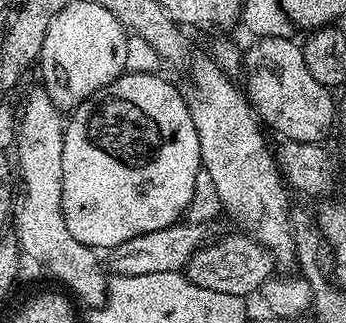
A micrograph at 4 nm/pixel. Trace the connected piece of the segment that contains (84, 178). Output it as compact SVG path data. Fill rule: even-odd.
M131 71L129 73L123 73L123 75L116 81L112 81L104 89L100 89L92 97L85 99L79 107L75 107L72 114L65 120L64 126L65 131L63 133L63 193L62 193L62 211L64 215L64 222L68 225L69 232L72 236L76 237L76 240L83 242L84 245L93 249L109 249L120 245L124 241L132 241L132 237L140 237L144 233L156 233L156 229L164 229L165 227L170 227L173 223L179 222L185 216L188 205L192 201L192 193L196 189L196 173L203 170L202 158L200 157L200 137L196 133L196 125L192 125L192 113L190 112L190 104L188 102L187 96L182 95L169 83L166 79L161 79L161 74L158 73L136 73Z

